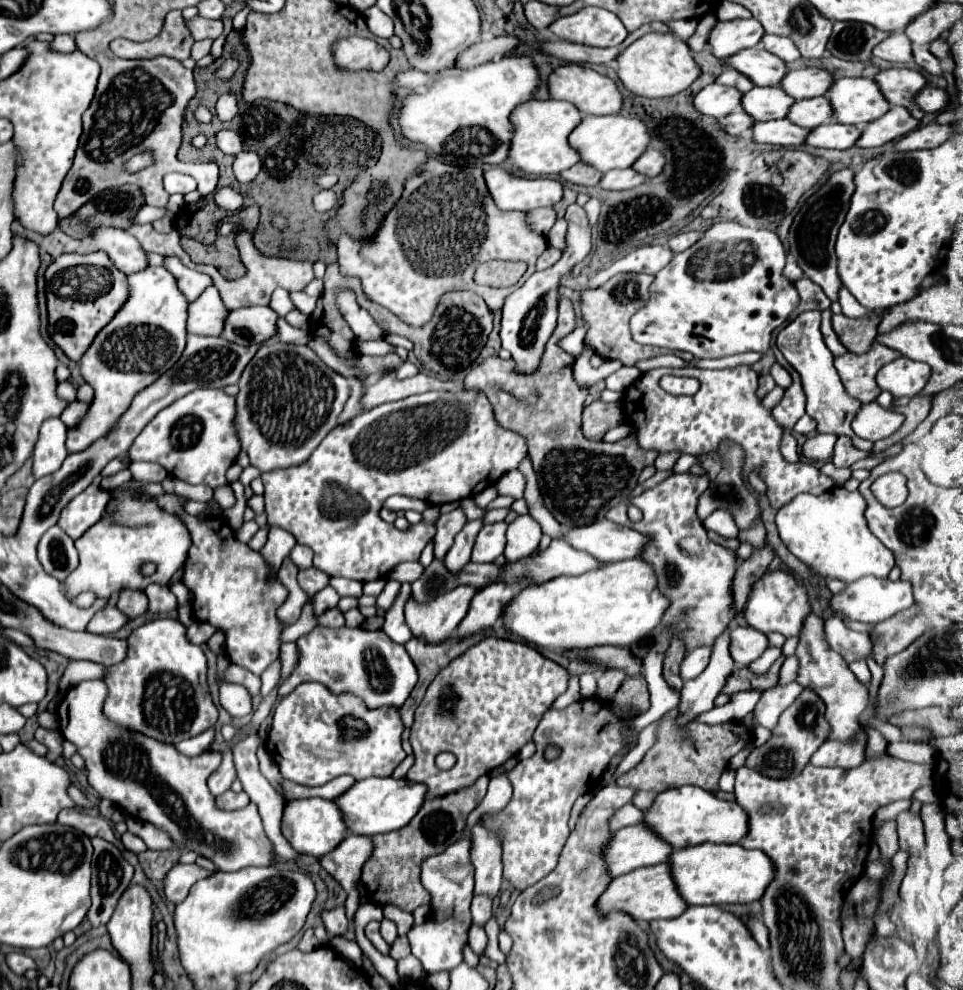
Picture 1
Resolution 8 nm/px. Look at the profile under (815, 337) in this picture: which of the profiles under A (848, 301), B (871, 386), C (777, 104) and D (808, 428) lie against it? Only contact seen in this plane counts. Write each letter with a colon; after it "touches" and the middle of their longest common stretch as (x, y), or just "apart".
A: apart
B: touches (843, 384)
C: apart
D: touches (813, 420)

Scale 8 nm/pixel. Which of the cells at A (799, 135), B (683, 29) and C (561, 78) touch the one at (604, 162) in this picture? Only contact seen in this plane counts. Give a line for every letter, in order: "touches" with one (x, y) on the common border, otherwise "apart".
A: apart
B: apart
C: touches (601, 115)

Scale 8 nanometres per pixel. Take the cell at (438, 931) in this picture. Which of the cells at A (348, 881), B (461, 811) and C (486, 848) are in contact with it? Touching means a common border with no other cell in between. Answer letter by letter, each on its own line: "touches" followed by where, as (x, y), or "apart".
A: apart
B: touches (432, 856)
C: touches (471, 863)

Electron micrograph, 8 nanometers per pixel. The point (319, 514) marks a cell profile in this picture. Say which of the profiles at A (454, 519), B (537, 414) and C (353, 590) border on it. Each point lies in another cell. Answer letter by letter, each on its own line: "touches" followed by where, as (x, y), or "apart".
A: touches (435, 531)
B: touches (495, 417)
C: touches (348, 578)

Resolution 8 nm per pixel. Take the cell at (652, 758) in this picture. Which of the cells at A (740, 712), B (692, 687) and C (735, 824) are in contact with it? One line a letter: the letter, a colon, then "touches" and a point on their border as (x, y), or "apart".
A: touches (717, 723)
B: touches (676, 724)
C: touches (678, 787)

